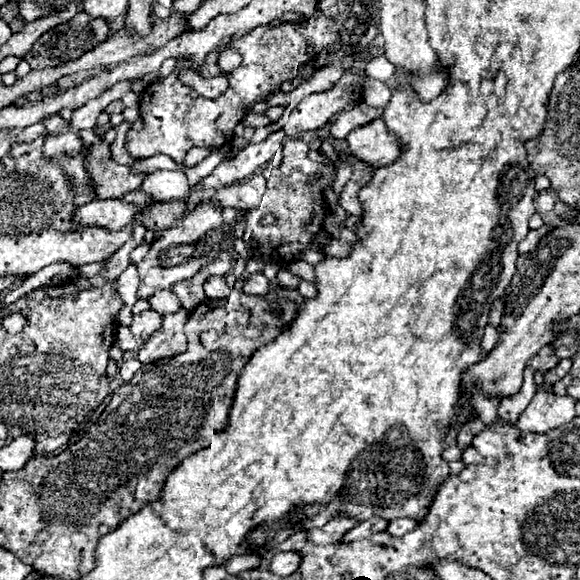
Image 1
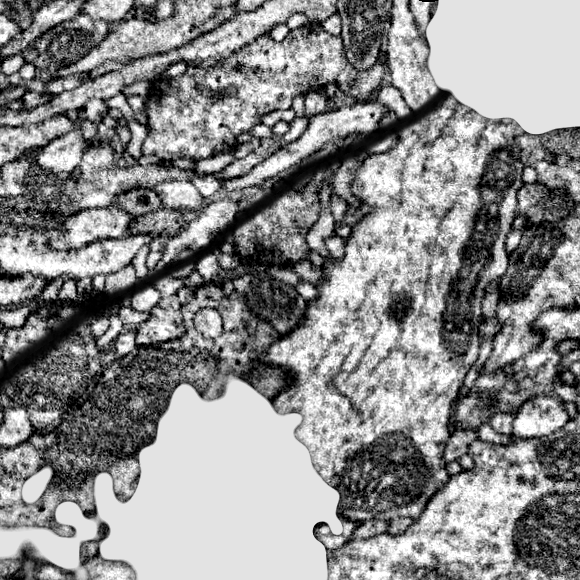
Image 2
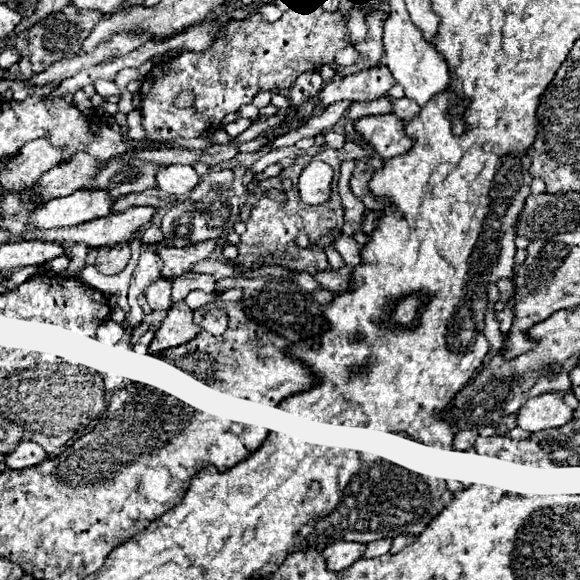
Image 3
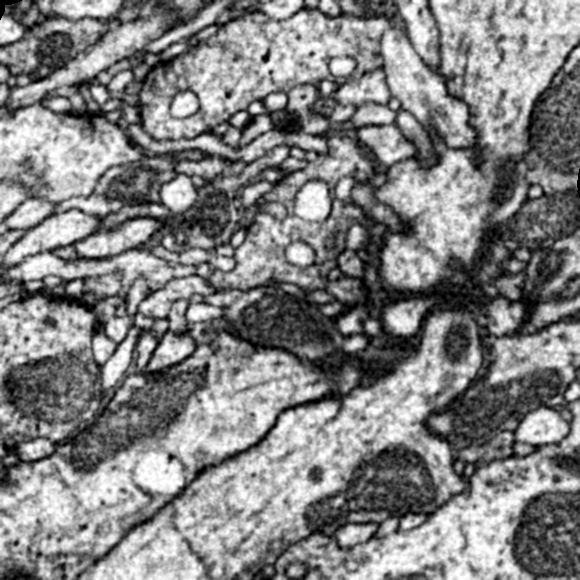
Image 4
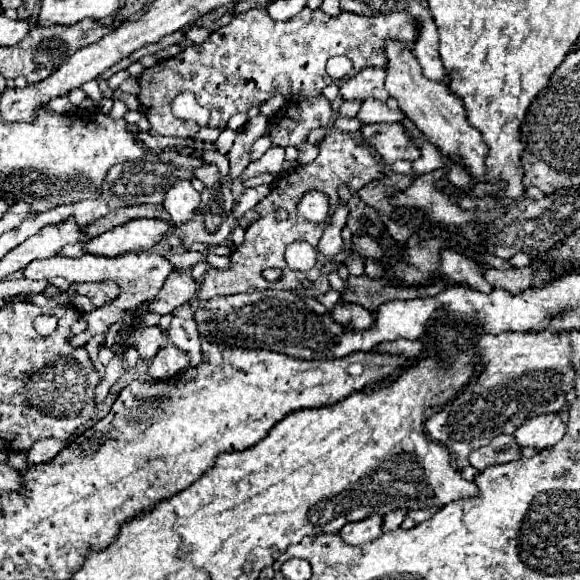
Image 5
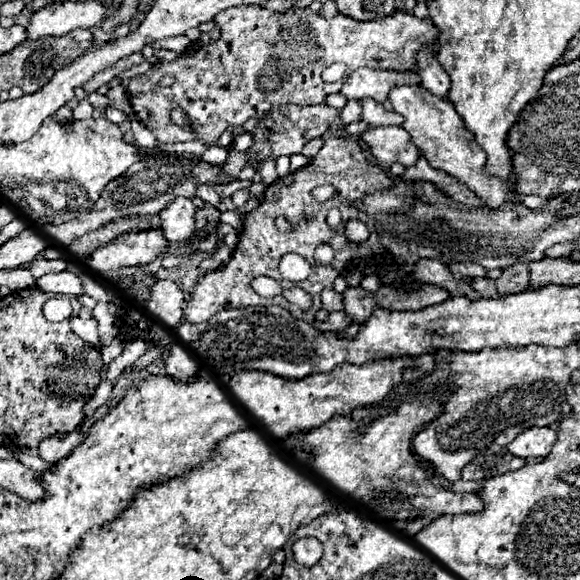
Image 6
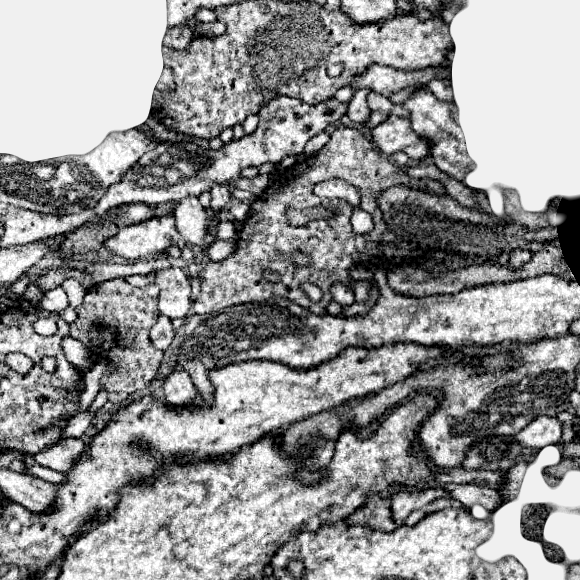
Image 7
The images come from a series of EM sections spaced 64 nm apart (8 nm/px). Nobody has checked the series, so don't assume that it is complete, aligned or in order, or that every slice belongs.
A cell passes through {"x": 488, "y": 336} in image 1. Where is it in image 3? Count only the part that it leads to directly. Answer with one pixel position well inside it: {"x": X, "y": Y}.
{"x": 505, "y": 317}

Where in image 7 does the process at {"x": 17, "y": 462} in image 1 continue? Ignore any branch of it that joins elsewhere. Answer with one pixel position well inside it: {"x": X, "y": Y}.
{"x": 60, "y": 458}

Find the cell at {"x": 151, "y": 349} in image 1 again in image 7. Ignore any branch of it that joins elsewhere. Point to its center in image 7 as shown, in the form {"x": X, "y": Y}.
{"x": 181, "y": 393}

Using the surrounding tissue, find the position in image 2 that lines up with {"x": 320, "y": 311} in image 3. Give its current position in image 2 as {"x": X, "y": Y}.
{"x": 313, "y": 309}

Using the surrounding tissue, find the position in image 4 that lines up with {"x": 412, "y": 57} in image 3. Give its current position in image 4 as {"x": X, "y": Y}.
{"x": 410, "y": 67}

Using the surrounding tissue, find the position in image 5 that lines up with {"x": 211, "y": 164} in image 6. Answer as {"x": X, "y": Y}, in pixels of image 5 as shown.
{"x": 217, "y": 155}

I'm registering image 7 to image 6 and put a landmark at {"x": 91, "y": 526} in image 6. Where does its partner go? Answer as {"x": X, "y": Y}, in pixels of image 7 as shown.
{"x": 88, "y": 531}

